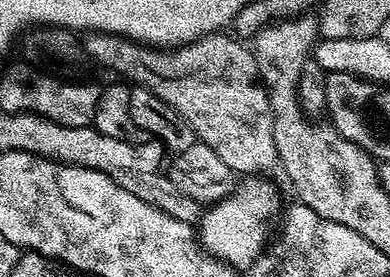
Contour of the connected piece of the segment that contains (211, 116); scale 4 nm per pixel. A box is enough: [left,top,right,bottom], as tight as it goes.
[83,32,280,176]

